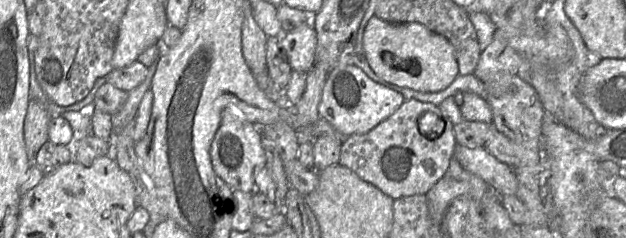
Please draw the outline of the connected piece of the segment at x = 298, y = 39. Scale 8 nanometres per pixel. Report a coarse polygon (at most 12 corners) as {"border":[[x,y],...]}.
{"border":[[312,20],[280,38],[292,70],[316,64]]}

